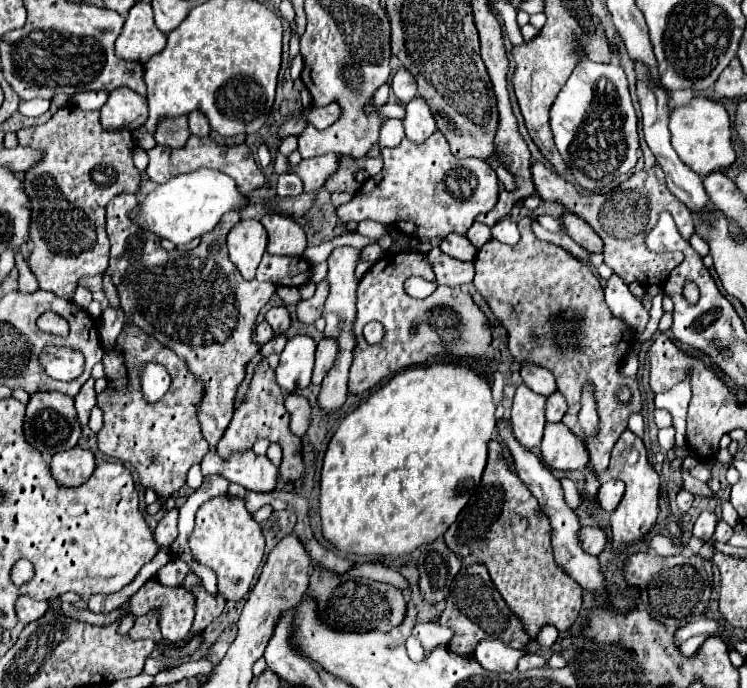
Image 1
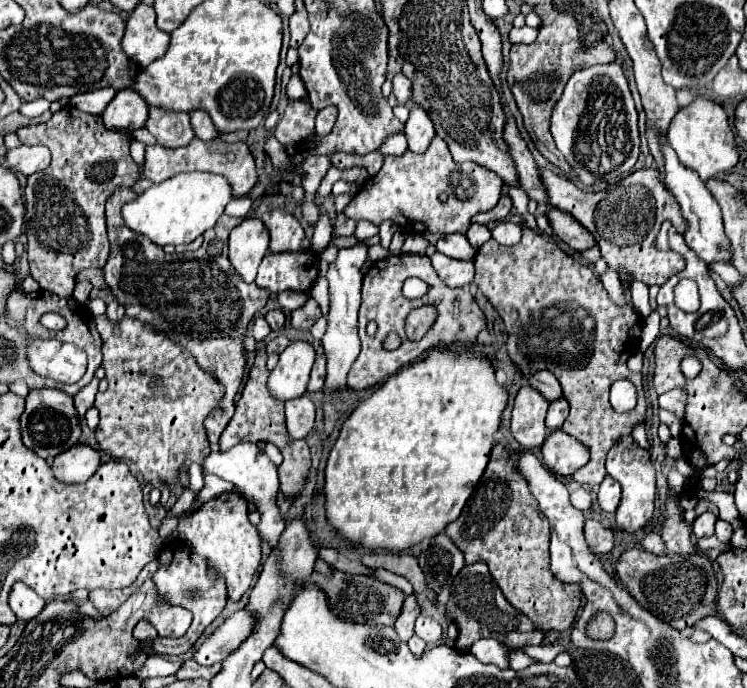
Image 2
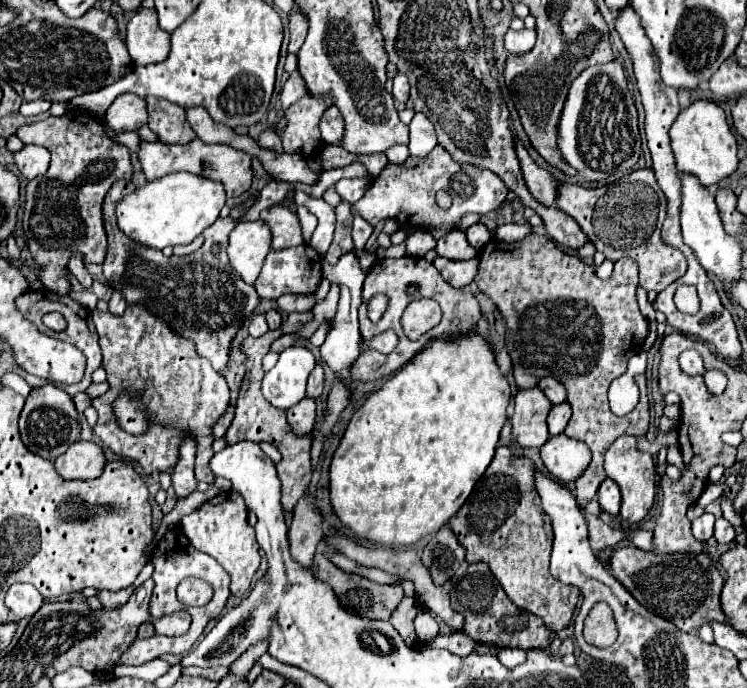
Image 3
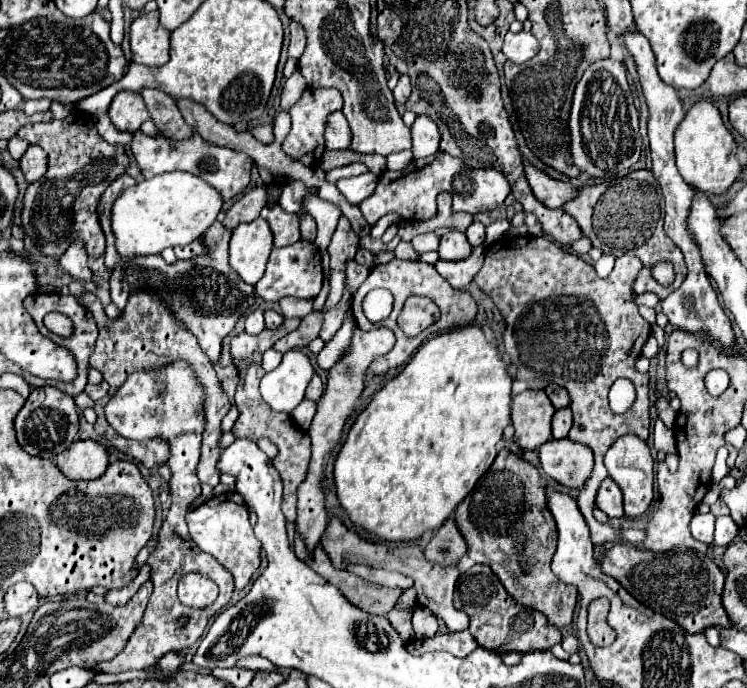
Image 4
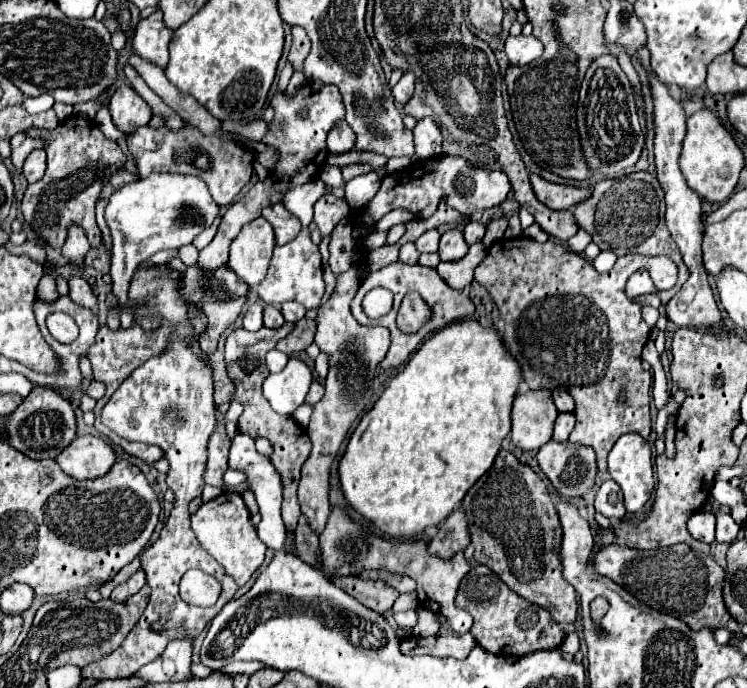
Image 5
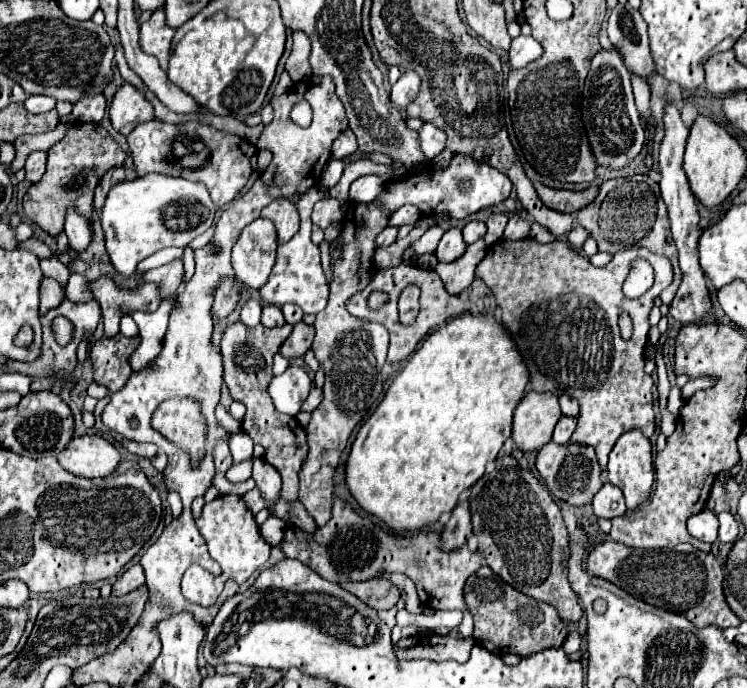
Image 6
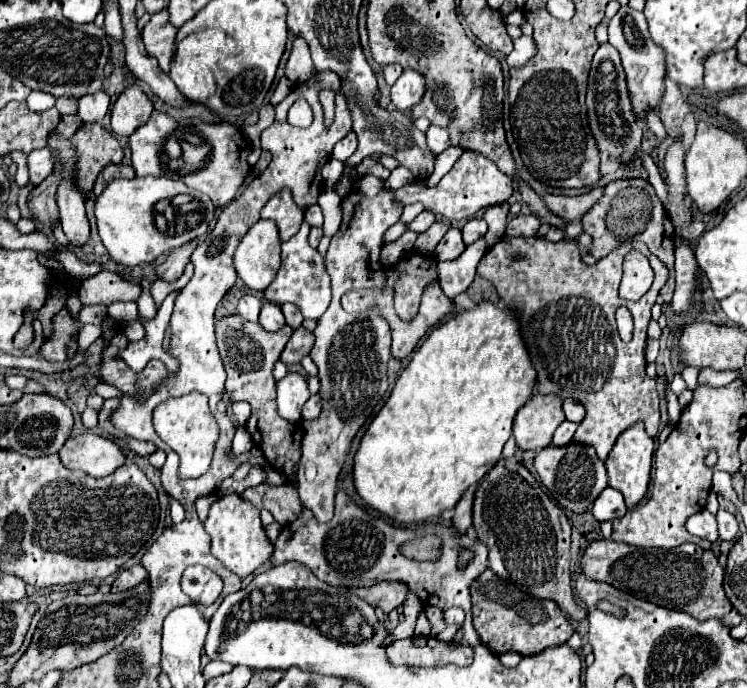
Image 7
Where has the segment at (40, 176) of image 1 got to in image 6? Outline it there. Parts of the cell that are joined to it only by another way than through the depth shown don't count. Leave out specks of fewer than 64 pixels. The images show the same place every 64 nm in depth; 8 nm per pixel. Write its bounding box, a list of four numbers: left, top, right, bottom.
[24,122,126,238]

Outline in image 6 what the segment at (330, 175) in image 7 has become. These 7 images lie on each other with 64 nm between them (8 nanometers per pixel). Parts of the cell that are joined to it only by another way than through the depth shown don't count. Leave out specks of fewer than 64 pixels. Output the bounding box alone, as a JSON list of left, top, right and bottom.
[320,158,345,188]

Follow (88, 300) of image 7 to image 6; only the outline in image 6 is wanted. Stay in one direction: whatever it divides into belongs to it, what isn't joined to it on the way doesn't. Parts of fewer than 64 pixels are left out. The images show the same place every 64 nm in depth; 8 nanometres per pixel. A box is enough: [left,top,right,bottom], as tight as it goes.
[90,247,195,336]

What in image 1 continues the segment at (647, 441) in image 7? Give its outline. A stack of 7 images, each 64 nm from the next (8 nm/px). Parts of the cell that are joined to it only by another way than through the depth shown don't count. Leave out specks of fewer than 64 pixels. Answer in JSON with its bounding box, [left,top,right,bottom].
[608,430,660,550]

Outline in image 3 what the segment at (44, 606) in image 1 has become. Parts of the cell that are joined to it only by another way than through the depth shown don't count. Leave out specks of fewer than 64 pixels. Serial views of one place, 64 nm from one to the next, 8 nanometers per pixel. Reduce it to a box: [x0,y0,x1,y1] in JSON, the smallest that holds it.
[6,584,44,620]

